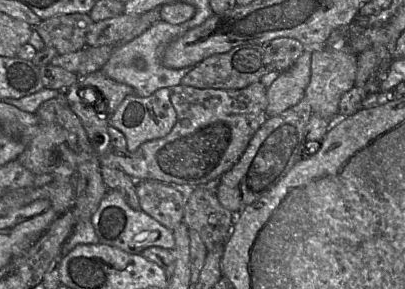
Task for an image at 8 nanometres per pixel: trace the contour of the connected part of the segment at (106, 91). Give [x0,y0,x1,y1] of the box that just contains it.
[78,70,135,115]

